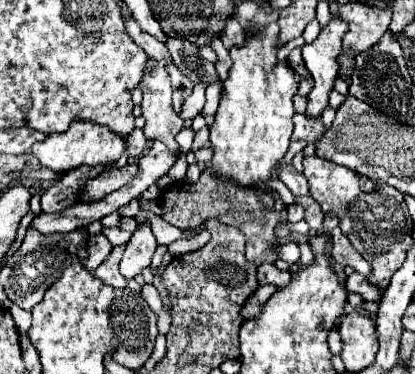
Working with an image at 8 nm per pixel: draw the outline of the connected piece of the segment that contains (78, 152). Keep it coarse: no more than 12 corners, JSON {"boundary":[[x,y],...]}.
{"boundary":[[76,121],[32,145],[38,161],[68,173],[118,161],[124,139]]}

